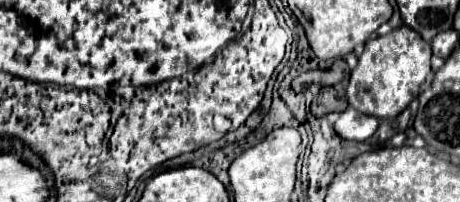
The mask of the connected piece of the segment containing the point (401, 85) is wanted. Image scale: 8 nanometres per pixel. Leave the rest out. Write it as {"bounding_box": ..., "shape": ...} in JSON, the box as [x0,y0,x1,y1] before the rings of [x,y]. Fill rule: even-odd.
{"bounding_box":[346,26,430,118],"shape":[[[400,26],[386,36],[370,38],[362,56],[358,58],[356,68],[352,70],[350,84],[346,88],[350,106],[376,118],[398,116],[420,94],[422,82],[430,74],[430,56],[430,44],[408,26]]]}

